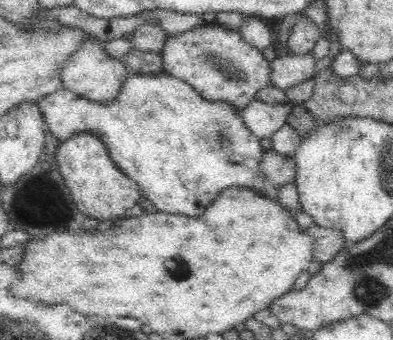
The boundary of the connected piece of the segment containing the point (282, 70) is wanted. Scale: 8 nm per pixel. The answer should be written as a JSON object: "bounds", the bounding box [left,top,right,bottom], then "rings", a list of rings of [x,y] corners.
{"bounds":[269,52,316,90],"rings":[[[288,52],[276,56],[270,62],[270,67],[269,83],[285,90],[313,77],[314,69],[316,69],[316,58],[314,58],[314,52],[306,52],[305,54]]]}

